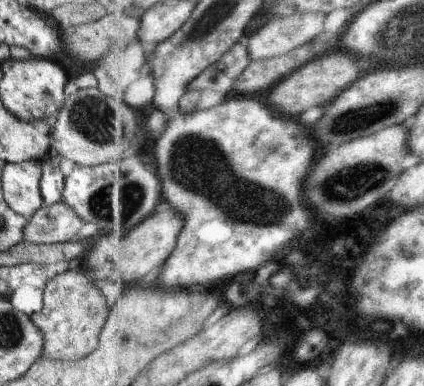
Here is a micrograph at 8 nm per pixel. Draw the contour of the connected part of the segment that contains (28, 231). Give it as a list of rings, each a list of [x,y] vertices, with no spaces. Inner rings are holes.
[[[63,201],[50,206],[42,205],[26,220],[21,230],[22,239],[38,246],[60,244],[76,239],[84,223]]]

